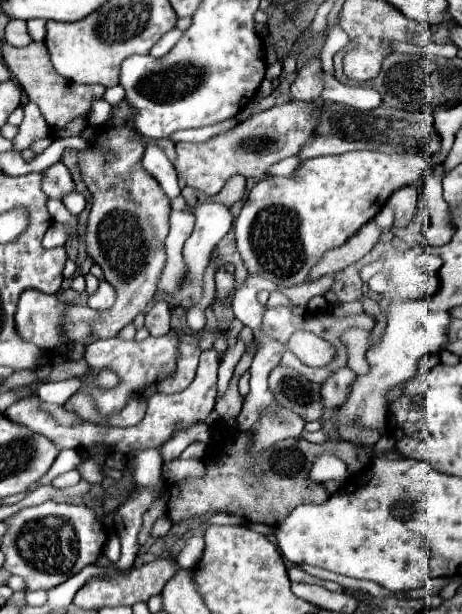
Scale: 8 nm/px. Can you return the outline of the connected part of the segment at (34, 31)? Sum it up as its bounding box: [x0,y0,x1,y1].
[29,20,45,42]

